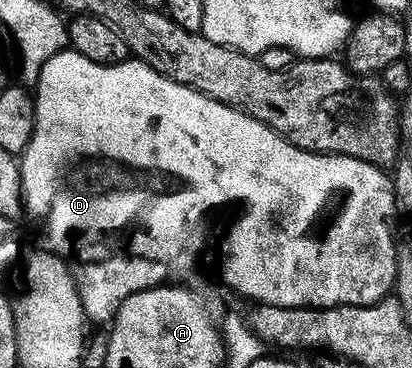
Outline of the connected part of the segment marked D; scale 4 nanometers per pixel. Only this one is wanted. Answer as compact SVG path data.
M65 50L58 52L54 57L48 58L44 62L42 69L39 72L36 91L34 97L34 128L30 132L30 138L26 142L25 148L20 153L20 163L18 165L19 181L22 183L22 202L24 205L25 215L31 216L34 220L39 220L42 223L42 232L46 235L45 243L48 245L49 251L57 252L63 258L71 258L75 256L78 262L89 262L91 260L110 260L113 256L139 256L140 258L148 258L156 262L164 262L171 266L177 264L190 264L193 260L203 260L210 268L218 268L221 283L227 289L240 292L244 296L251 296L254 302L261 304L276 304L280 307L301 308L309 306L311 308L332 308L339 307L342 304L357 304L370 305L378 301L384 300L391 295L392 289L396 284L396 268L394 272L394 208L396 212L396 197L394 194L394 181L389 175L386 176L381 167L376 164L369 164L360 158L352 158L351 156L336 156L329 152L305 152L303 148L297 148L292 142L284 139L279 132L273 132L264 122L260 122L256 118L249 116L247 112L243 112L241 108L234 108L230 104L222 104L219 100L214 100L211 96L206 96L203 92L197 92L195 88L184 86L180 82L172 82L172 78L164 78L156 70L152 70L152 66L148 66L143 60L127 58L121 60L119 64L97 64L88 58L84 58L84 54L73 50Z

